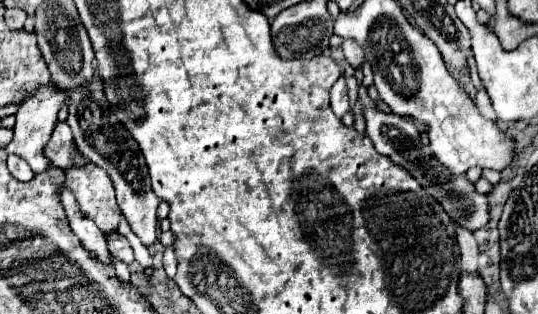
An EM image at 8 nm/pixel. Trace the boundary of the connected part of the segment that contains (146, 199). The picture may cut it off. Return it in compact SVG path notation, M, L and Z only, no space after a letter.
M92 76L82 88L76 88L70 96L70 106L68 106L68 126L72 128L74 142L82 156L86 156L92 164L104 168L116 188L116 198L118 206L128 220L130 228L134 234L142 240L144 246L152 246L156 240L156 208L158 208L158 196L154 196L150 188L150 176L146 162L142 160L142 152L138 148L138 142L130 136L126 128L122 128L122 122L114 116L110 110L110 104L104 94L104 82L100 76Z

